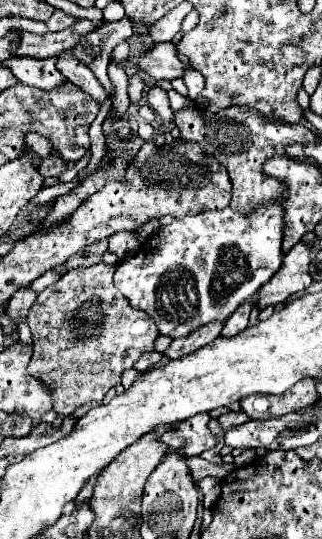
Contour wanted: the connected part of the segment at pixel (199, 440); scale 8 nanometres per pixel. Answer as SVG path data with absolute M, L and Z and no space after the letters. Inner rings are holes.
M195 414L193 418L177 424L175 428L159 436L159 442L165 442L169 446L167 454L179 452L185 458L199 456L203 450L209 450L217 444L217 436L211 434L207 422L209 414Z

